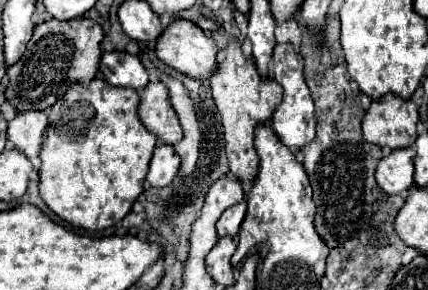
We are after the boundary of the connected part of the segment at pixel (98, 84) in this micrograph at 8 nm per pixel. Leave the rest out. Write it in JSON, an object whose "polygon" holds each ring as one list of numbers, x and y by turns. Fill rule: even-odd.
{"polygon":[[111,51,111,53,103,53,99,69,105,79,95,77,89,85,73,83,69,91,61,99,57,99,55,105,49,109,49,125,45,129,43,147,39,153,41,199,63,221,71,223,73,227,87,229,87,231,101,231,105,227,111,227,131,211,131,205,143,191,147,165,149,165,149,159,153,155,155,141,157,141,155,135,149,133,137,117,139,95,133,89,143,89,149,83,149,75,141,59,127,51]]}

